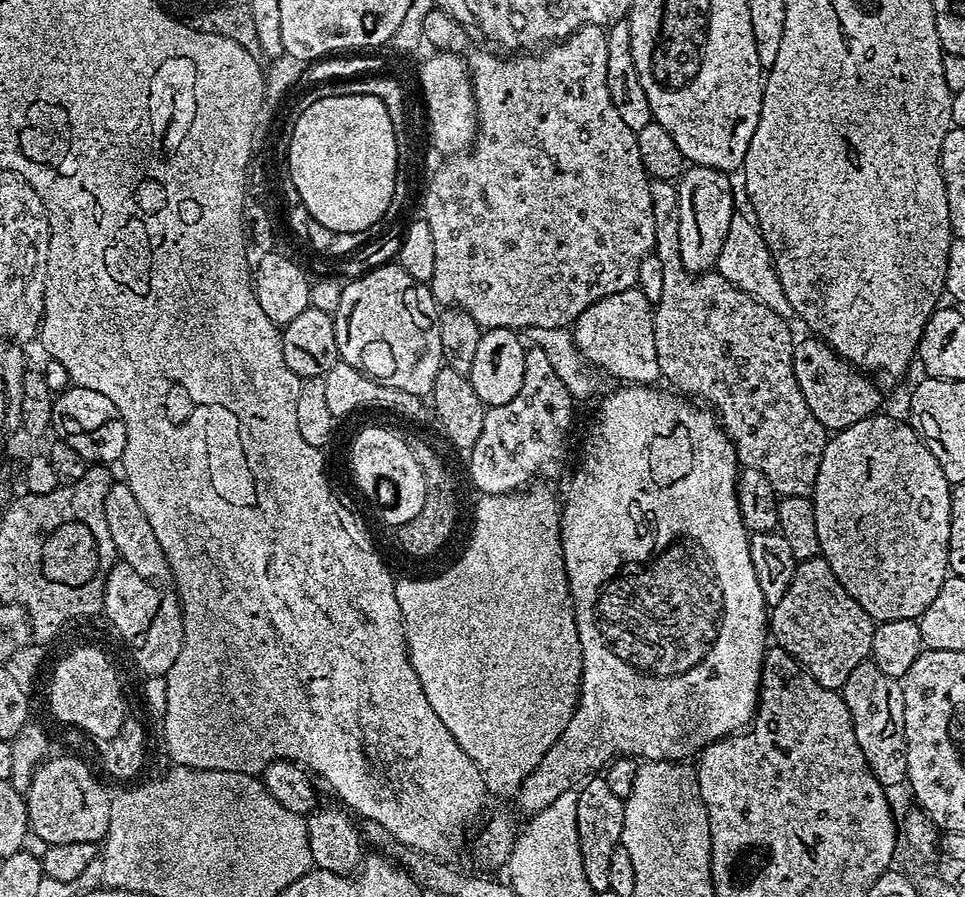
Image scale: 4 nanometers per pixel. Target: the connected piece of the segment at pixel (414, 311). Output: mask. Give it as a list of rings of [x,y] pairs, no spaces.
[[[389,262],[382,264],[380,267],[367,272],[365,276],[349,279],[342,290],[342,302],[334,314],[334,319],[336,321],[336,341],[338,342],[338,350],[340,351],[340,360],[343,361],[343,363],[360,369],[365,376],[371,376],[372,379],[378,381],[379,384],[394,386],[398,390],[406,390],[406,394],[414,394],[421,398],[427,397],[432,391],[434,378],[438,374],[438,370],[444,364],[444,359],[442,358],[442,342],[438,342],[437,315],[438,305],[436,299],[432,296],[431,287],[423,280],[410,278],[410,274],[406,274],[406,270],[402,270],[399,263]]]

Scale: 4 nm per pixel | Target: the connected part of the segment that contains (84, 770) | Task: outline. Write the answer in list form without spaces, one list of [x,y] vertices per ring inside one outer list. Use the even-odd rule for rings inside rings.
[[[49,755],[39,764],[33,774],[26,793],[28,805],[29,829],[44,839],[47,844],[65,844],[66,842],[90,842],[96,844],[108,835],[110,826],[110,806],[112,796],[100,785],[100,780],[76,756]]]

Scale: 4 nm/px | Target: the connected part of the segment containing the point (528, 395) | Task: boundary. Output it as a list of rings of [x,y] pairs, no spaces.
[[[525,347],[524,373],[518,394],[514,394],[514,398],[510,398],[510,402],[502,406],[485,407],[482,432],[467,453],[468,476],[477,488],[477,493],[493,496],[502,492],[515,492],[535,481],[539,472],[554,467],[564,456],[564,443],[567,442],[568,431],[572,428],[572,403],[574,397],[562,382],[562,378],[558,378],[554,365],[550,363],[550,357],[543,350]]]

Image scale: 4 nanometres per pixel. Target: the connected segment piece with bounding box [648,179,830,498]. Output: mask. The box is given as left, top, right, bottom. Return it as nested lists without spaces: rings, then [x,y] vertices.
[[[649,179],[648,185],[650,186],[650,206],[654,209],[654,242],[656,243],[654,255],[658,258],[658,262],[662,262],[662,296],[654,301],[652,309],[654,350],[658,350],[658,370],[661,377],[665,381],[668,379],[673,384],[669,385],[677,393],[688,398],[701,396],[705,400],[701,401],[716,413],[720,425],[724,427],[724,433],[736,445],[737,461],[745,468],[753,468],[760,471],[761,474],[766,474],[766,478],[770,482],[770,486],[774,486],[777,496],[781,498],[785,496],[811,497],[818,478],[818,466],[822,462],[822,454],[830,439],[830,433],[828,429],[822,426],[822,422],[818,422],[818,418],[814,418],[814,414],[810,414],[810,406],[806,406],[806,398],[802,398],[798,378],[794,378],[794,366],[792,365],[794,335],[792,336],[791,330],[788,329],[789,321],[783,316],[774,314],[774,310],[770,310],[770,306],[758,302],[758,298],[746,294],[746,290],[738,290],[730,282],[726,282],[726,278],[722,278],[719,272],[715,270],[699,274],[688,272],[686,266],[682,266],[682,258],[678,250],[678,194],[676,193],[676,184],[671,180]]]

